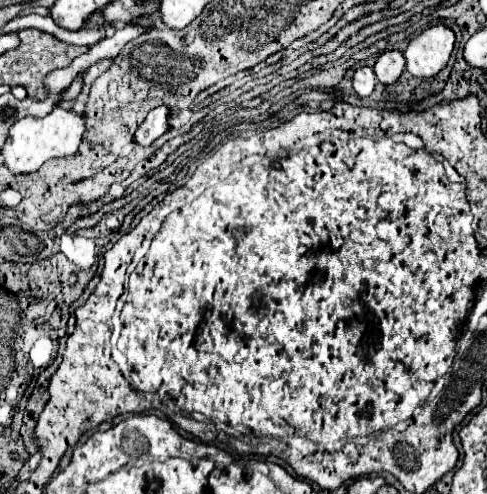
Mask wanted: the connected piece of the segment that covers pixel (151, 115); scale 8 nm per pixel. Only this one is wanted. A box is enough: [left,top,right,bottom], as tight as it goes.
[134,106,170,146]

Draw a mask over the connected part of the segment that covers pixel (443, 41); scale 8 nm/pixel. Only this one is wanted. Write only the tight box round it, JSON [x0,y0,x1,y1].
[404,24,454,78]

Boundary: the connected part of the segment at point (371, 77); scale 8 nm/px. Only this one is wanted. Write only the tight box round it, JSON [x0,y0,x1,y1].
[352,66,378,98]

